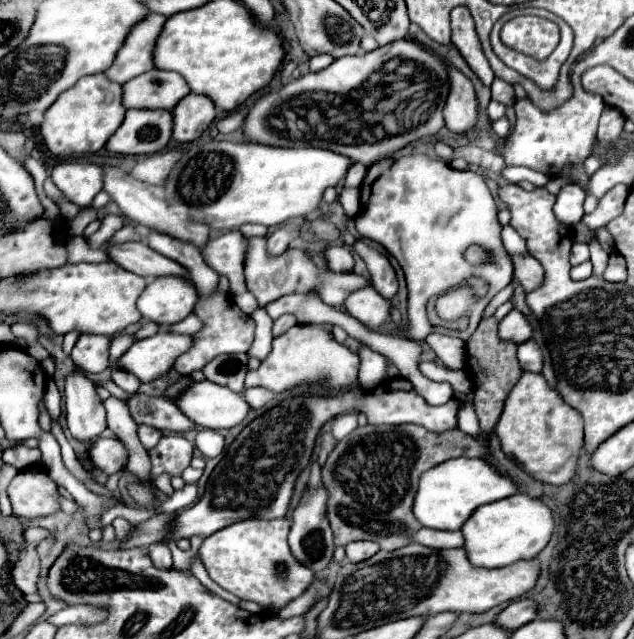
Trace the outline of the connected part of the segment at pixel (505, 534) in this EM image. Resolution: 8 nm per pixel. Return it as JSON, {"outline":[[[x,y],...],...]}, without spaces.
{"outline":[[[513,494],[509,498],[479,506],[471,518],[461,526],[465,538],[467,560],[477,568],[505,568],[519,560],[533,560],[549,542],[553,532],[551,510],[527,494]]]}

